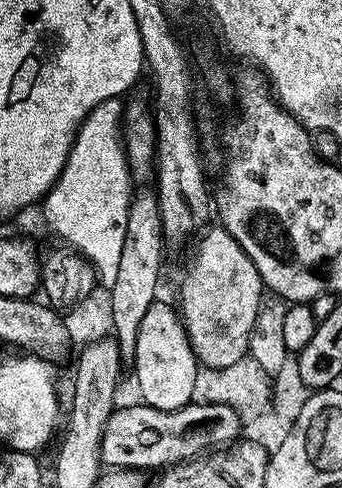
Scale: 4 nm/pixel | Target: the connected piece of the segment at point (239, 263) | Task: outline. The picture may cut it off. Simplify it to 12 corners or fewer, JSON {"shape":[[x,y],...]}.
{"shape":[[222,225],[204,229],[177,309],[200,367],[248,357],[265,287]]}

